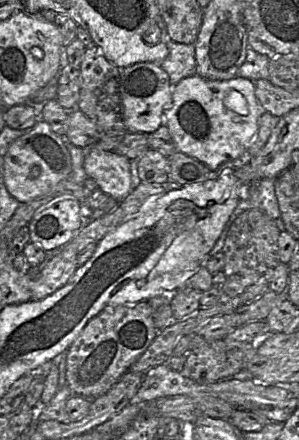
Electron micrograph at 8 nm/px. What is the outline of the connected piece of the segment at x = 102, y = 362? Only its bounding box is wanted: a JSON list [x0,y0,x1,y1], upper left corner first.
[66,301,157,399]

